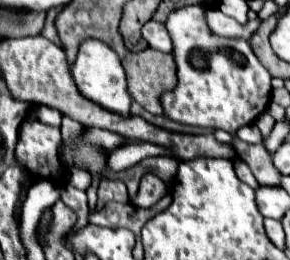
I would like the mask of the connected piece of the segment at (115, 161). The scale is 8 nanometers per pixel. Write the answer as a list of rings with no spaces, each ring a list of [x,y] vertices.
[[[129,143],[125,147],[119,147],[115,151],[111,151],[108,157],[107,169],[114,172],[123,171],[127,167],[133,167],[135,163],[139,163],[145,157],[157,157],[157,155],[173,155],[171,151],[165,151],[163,147],[151,145],[151,143]]]

